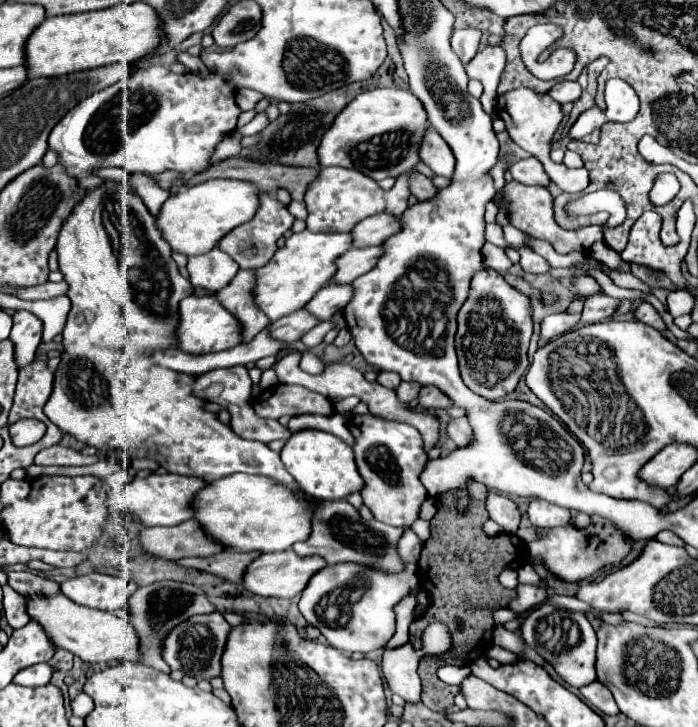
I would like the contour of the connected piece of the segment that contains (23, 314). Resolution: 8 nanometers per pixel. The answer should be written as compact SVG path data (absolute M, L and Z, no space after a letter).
M18 311L14 315L10 339L14 343L16 365L26 367L30 361L34 361L36 349L42 343L42 321L30 311Z

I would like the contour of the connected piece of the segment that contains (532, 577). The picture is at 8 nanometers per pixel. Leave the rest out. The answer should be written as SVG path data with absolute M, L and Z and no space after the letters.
M526 563L526 565L522 565L522 567L518 569L518 579L520 579L520 583L540 585L540 577L538 577L538 573L534 571L534 567L532 567L530 563Z

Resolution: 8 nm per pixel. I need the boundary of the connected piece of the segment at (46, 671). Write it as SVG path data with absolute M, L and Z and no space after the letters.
M39 663L24 669L14 677L14 683L28 685L28 687L39 687L47 685L52 677L53 669L48 663Z

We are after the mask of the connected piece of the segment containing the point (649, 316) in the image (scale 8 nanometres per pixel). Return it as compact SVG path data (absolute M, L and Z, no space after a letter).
M640 303L640 305L636 307L636 311L634 311L634 317L636 317L638 321L642 321L642 323L654 327L654 329L658 329L658 331L668 329L666 323L664 323L664 319L660 317L660 313L658 313L650 303Z

